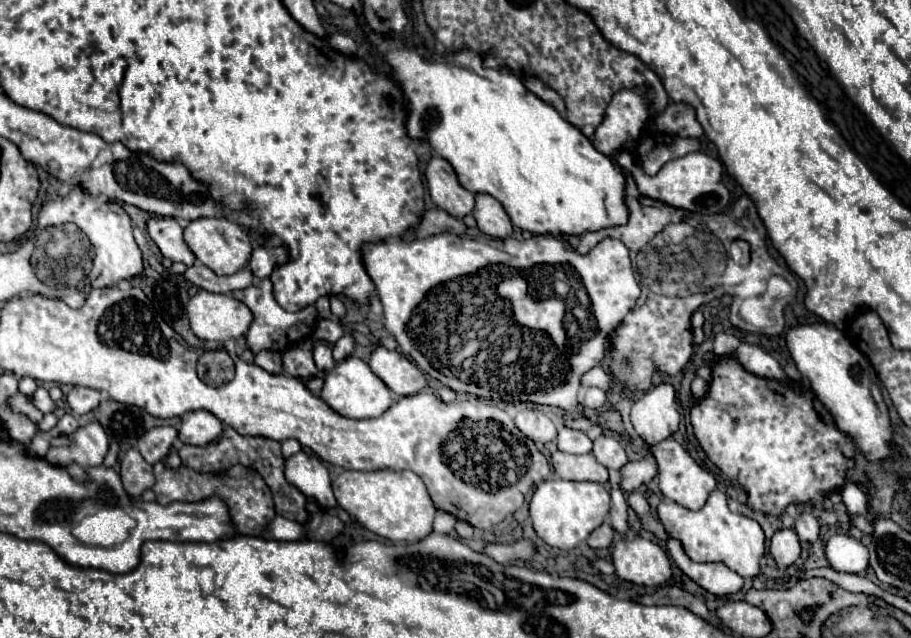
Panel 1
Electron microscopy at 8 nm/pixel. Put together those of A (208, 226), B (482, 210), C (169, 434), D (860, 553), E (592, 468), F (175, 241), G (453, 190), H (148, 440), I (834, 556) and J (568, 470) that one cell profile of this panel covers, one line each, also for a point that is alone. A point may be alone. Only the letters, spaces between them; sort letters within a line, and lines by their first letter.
A
B
C H
D I
E J
F
G

